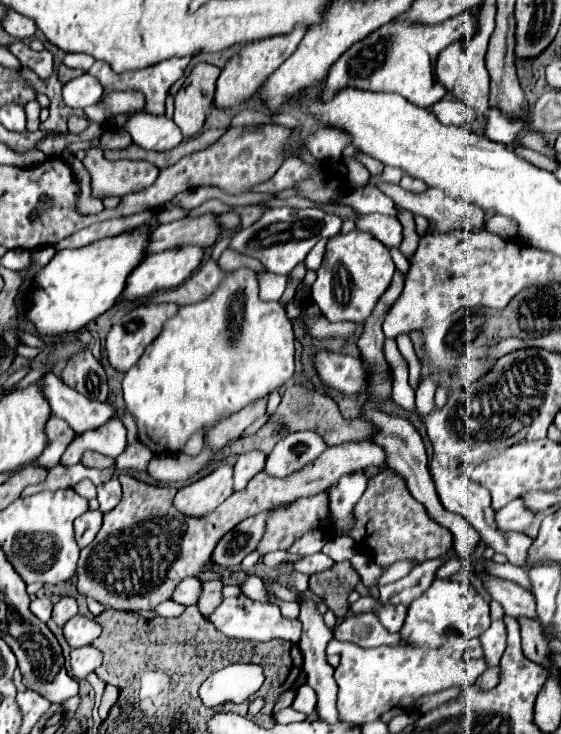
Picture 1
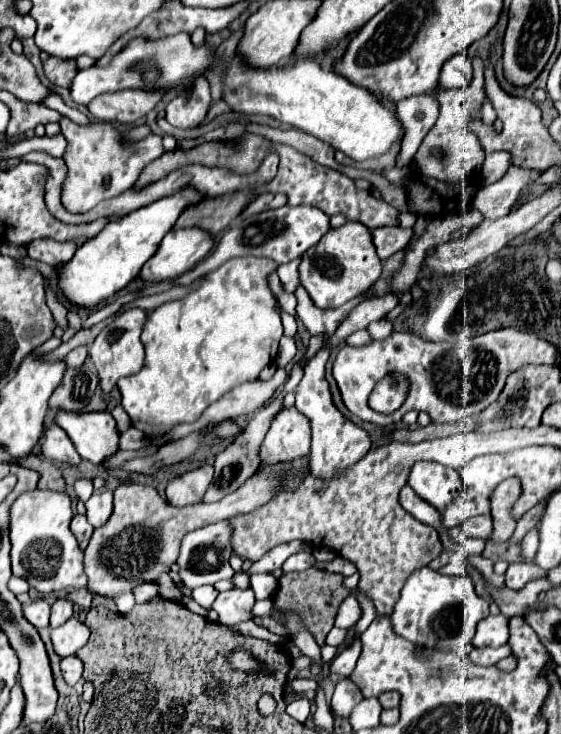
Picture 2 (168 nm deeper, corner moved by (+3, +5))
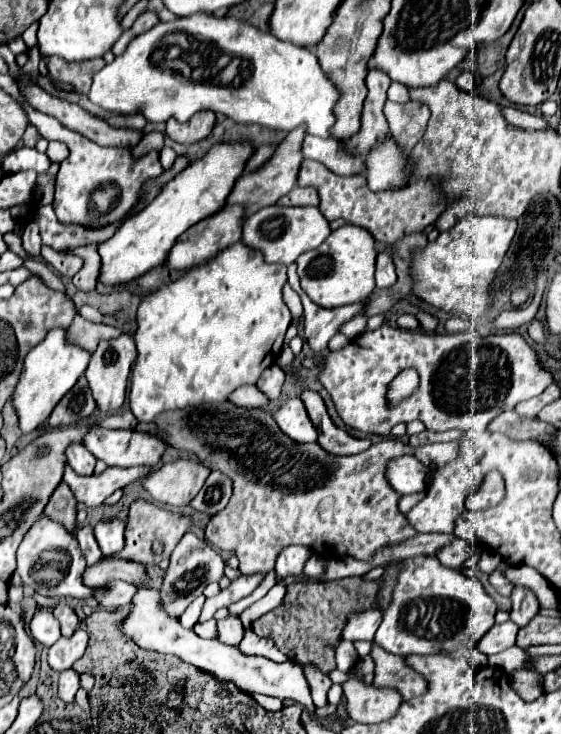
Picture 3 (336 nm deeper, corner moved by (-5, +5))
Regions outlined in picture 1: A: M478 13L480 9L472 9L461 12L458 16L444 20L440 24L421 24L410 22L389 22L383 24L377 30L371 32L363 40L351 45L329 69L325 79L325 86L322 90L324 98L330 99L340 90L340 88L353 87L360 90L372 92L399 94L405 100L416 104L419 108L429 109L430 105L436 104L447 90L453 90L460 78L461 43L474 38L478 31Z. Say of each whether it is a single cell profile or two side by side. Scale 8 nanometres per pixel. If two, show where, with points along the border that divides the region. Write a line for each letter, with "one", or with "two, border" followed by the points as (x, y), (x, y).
A: two, border (461, 42), (455, 41), (447, 45), (438, 54), (434, 65), (435, 75), (446, 90)

